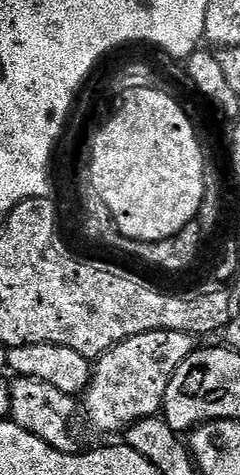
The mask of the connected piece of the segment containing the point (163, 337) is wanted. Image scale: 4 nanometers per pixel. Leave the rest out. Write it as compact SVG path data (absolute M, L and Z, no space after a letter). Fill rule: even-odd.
M149 331L116 345L100 356L93 364L90 382L84 392L86 415L91 425L98 431L122 431L125 427L133 428L141 419L155 418L161 412L176 369L193 351L199 350L200 342L196 336L188 331Z

